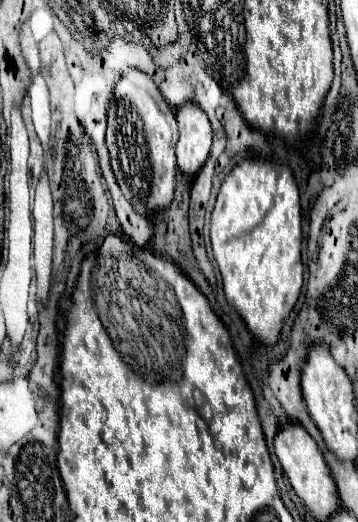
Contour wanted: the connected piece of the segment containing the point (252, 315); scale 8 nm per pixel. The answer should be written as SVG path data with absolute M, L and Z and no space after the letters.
M265 159L241 161L225 177L221 191L217 195L215 209L211 213L211 247L217 267L221 271L225 297L229 305L233 305L237 313L243 317L249 331L265 345L273 345L277 341L281 323L295 307L303 285L303 263L301 263L303 217L299 187L291 169L285 171L287 173L279 171L273 161Z

